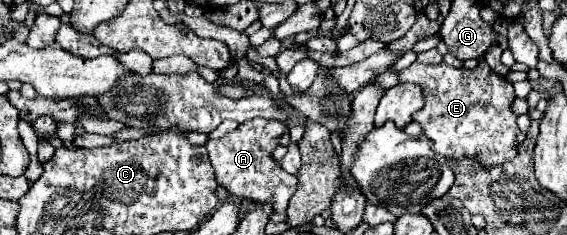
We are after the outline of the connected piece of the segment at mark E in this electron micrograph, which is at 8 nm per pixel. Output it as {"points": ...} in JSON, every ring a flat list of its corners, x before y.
{"points":[[481,61,475,69,455,69,451,65,439,63,439,65,423,65,423,63,413,63,411,67,399,71,399,83,415,83,423,89,425,97,425,107,419,109,413,115,413,121,423,127,423,133,433,141,433,151,447,157,447,159,463,159,471,157,481,167,489,169,495,165,501,165,505,161,511,161,517,157,517,115,511,111,511,105,515,101,513,85,493,73,485,61]]}

